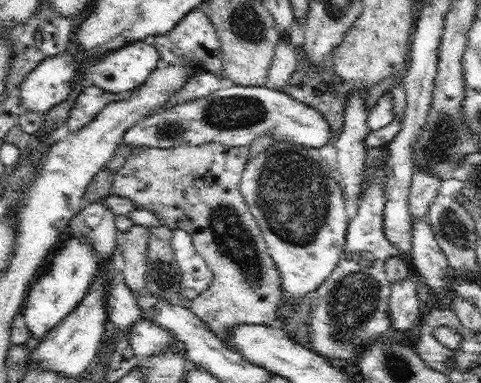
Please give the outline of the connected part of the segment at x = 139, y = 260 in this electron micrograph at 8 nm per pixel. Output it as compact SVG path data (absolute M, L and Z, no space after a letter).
M132 225L120 234L119 252L124 256L124 270L122 280L134 294L145 291L146 273L148 273L149 227Z

